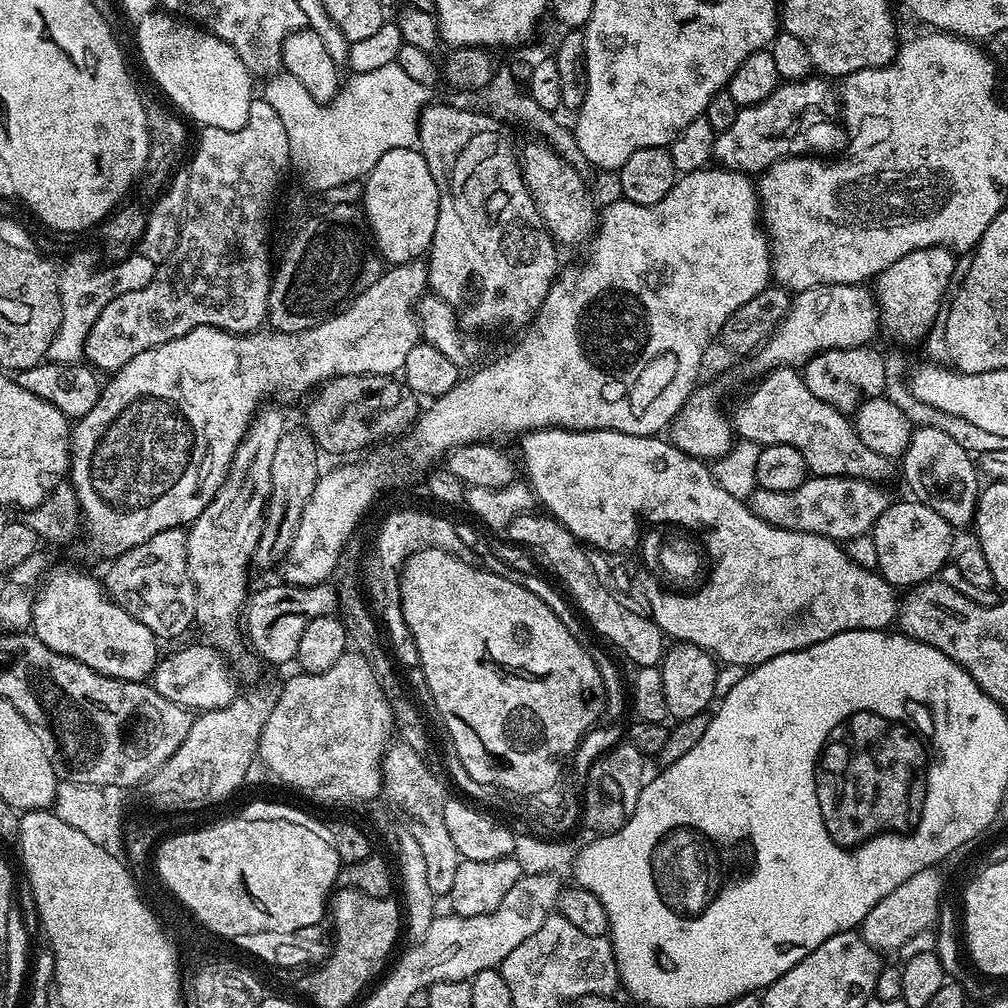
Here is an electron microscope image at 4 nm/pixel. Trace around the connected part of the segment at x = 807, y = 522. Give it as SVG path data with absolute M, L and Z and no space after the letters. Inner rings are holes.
M809 475L798 490L766 490L757 487L747 498L748 508L762 522L795 532L809 532L837 542L849 542L871 533L878 518L887 510L890 497L885 485L858 476Z

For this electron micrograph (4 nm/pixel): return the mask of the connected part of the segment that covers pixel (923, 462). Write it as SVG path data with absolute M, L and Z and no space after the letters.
M935 424L913 427L902 463L904 463L904 480L912 491L909 493L921 504L930 505L956 530L966 527L967 524L969 527L975 521L976 500L982 491L981 477L978 475L973 453L958 442L954 442L954 438L946 434L946 430L937 428Z

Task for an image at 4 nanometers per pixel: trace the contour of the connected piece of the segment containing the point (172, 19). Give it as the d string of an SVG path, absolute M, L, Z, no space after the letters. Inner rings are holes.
M163 10L151 12L135 28L136 44L149 74L189 121L197 120L197 125L231 132L246 126L254 99L254 77L225 40Z

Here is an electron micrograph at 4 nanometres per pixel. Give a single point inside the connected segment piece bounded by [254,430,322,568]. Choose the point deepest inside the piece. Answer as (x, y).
(295, 469)

